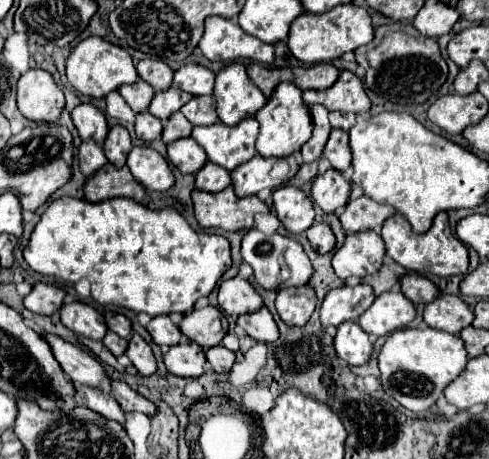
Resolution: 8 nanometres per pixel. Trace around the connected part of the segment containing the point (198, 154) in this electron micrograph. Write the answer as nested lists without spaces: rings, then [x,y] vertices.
[[[192,136],[168,144],[168,158],[184,174],[198,172],[206,164],[206,160],[208,160],[206,152],[200,148],[198,142],[194,142]]]

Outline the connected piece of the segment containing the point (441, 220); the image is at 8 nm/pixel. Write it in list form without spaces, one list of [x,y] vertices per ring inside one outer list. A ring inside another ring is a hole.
[[[396,212],[384,222],[382,238],[386,242],[386,254],[392,256],[400,266],[404,266],[410,272],[434,274],[434,276],[456,276],[456,274],[466,274],[468,270],[468,248],[452,234],[446,212],[440,212],[434,218],[432,228],[424,234],[412,232],[410,222]],[[432,230],[448,230],[448,234],[436,234]]]

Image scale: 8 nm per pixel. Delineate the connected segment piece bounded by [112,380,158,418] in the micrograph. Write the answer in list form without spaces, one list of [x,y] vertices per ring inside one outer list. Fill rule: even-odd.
[[[114,380],[114,384],[112,384],[112,394],[114,394],[114,398],[120,402],[120,406],[122,406],[124,412],[142,412],[142,414],[146,414],[148,418],[152,418],[152,416],[158,412],[154,402],[150,402],[150,400],[144,398],[144,396],[140,396],[138,392],[134,392],[134,390],[132,390],[128,384],[124,384],[124,382]]]

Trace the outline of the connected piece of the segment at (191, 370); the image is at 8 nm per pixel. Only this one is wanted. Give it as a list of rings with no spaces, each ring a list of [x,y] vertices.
[[[186,340],[182,344],[172,346],[164,354],[164,364],[166,364],[168,372],[174,376],[198,378],[204,374],[206,358],[204,358],[204,350],[198,344]]]

